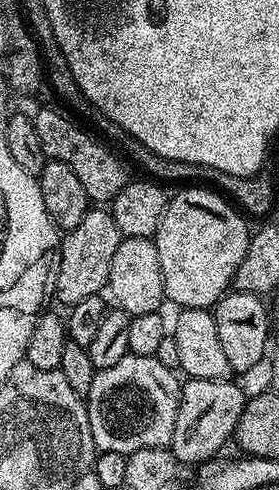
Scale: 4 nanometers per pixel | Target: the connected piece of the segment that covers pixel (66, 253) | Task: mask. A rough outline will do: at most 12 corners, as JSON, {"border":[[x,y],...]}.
{"border":[[90,208],[60,238],[55,293],[65,307],[109,284],[123,238]]}

